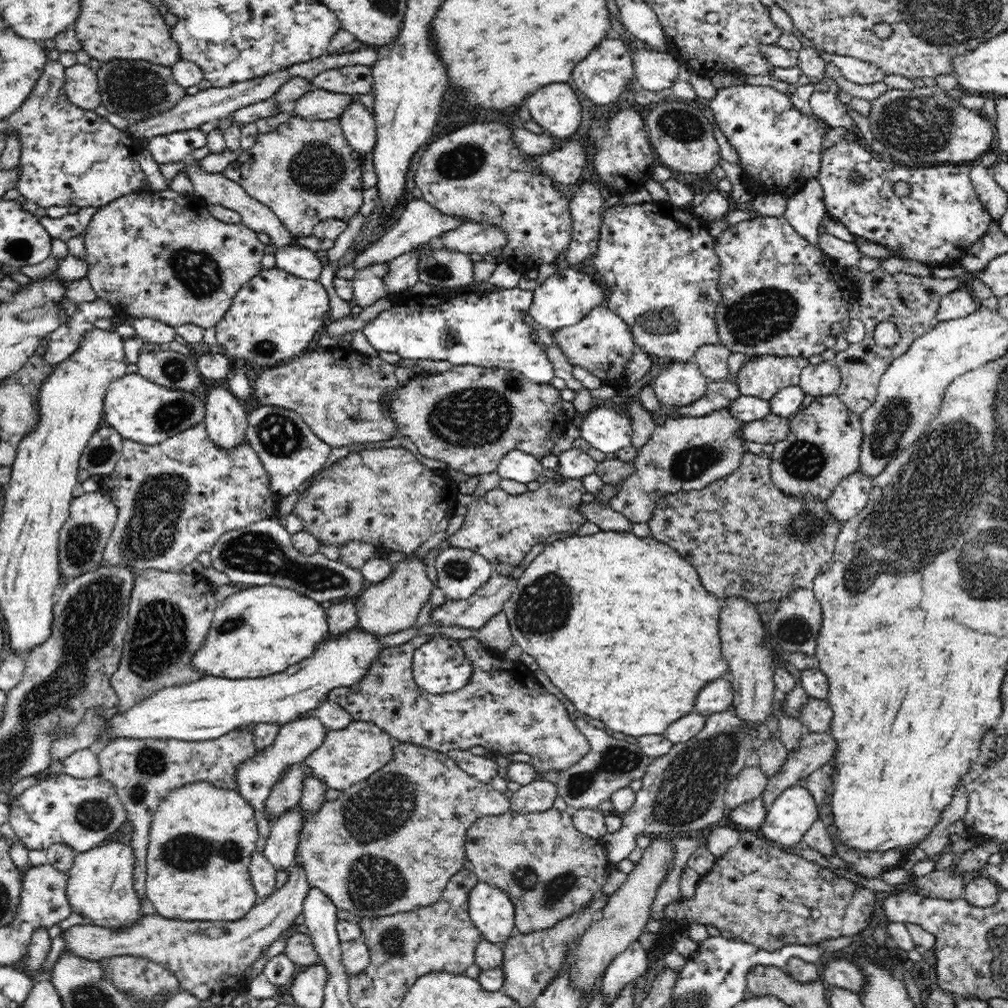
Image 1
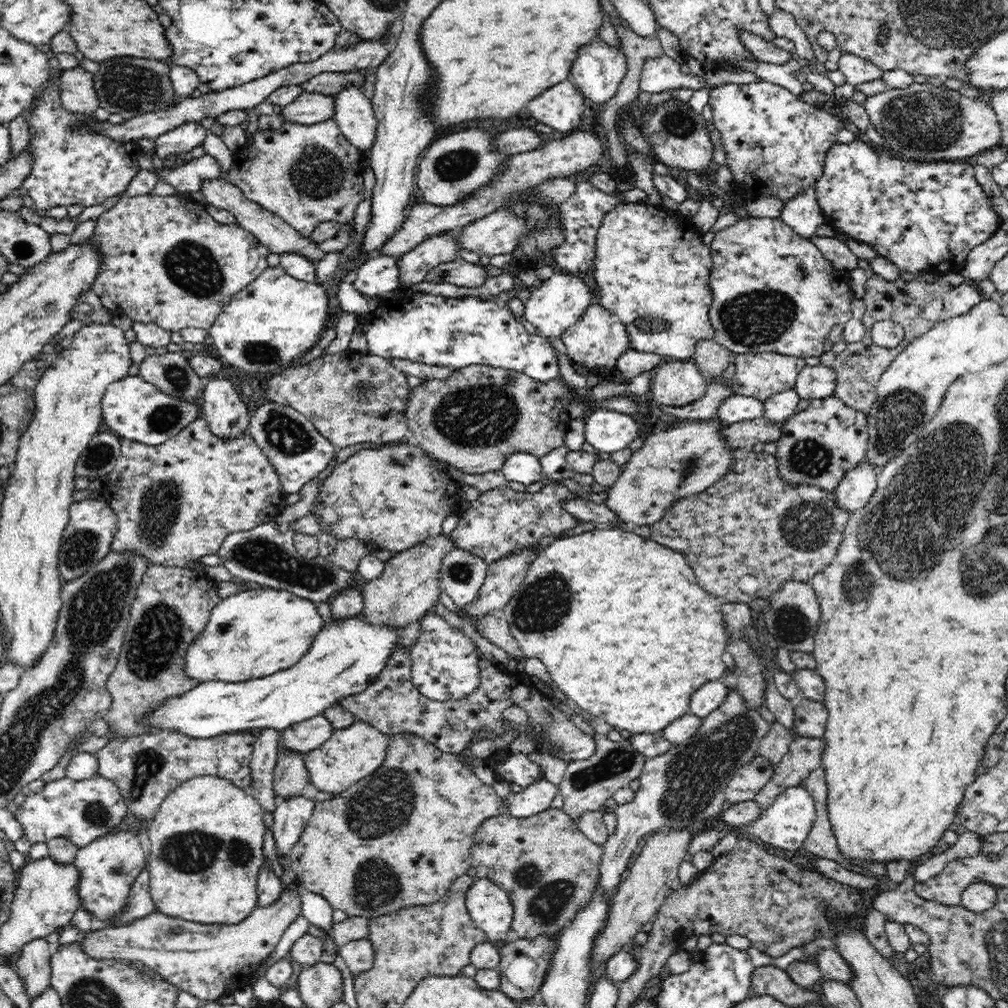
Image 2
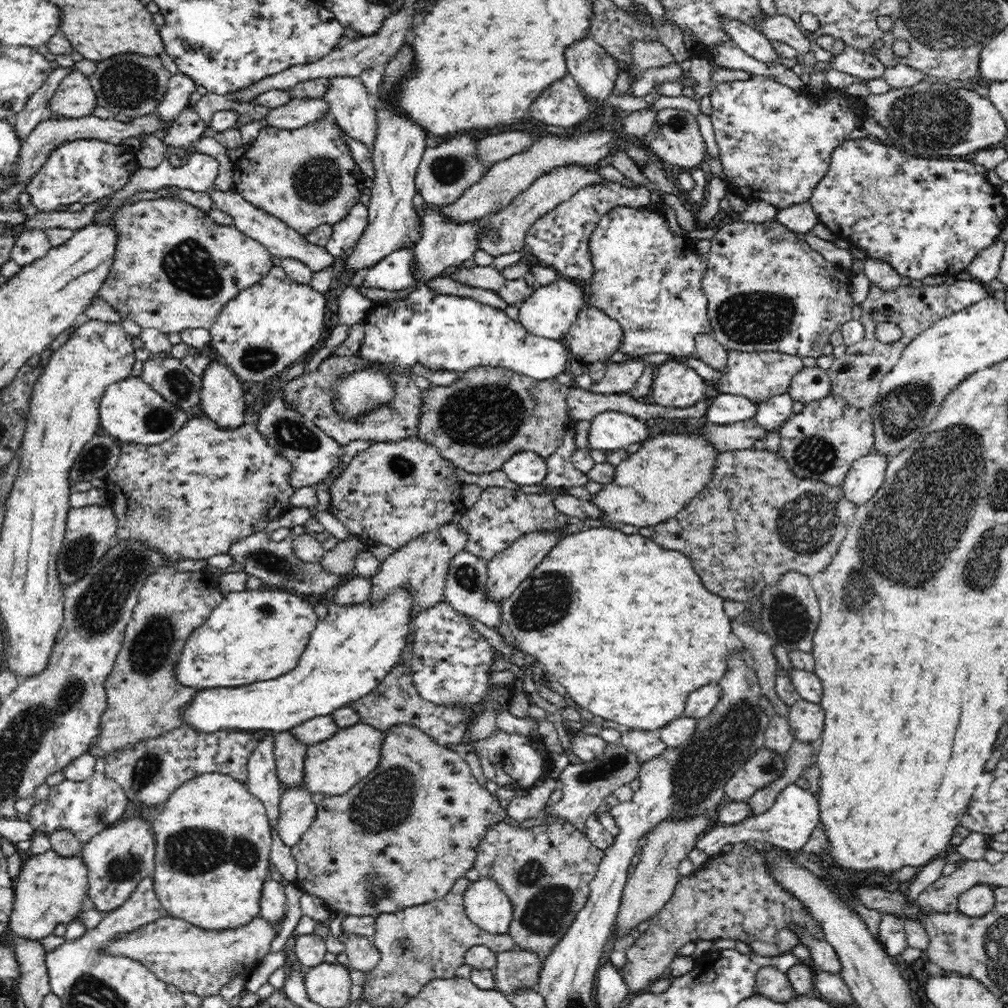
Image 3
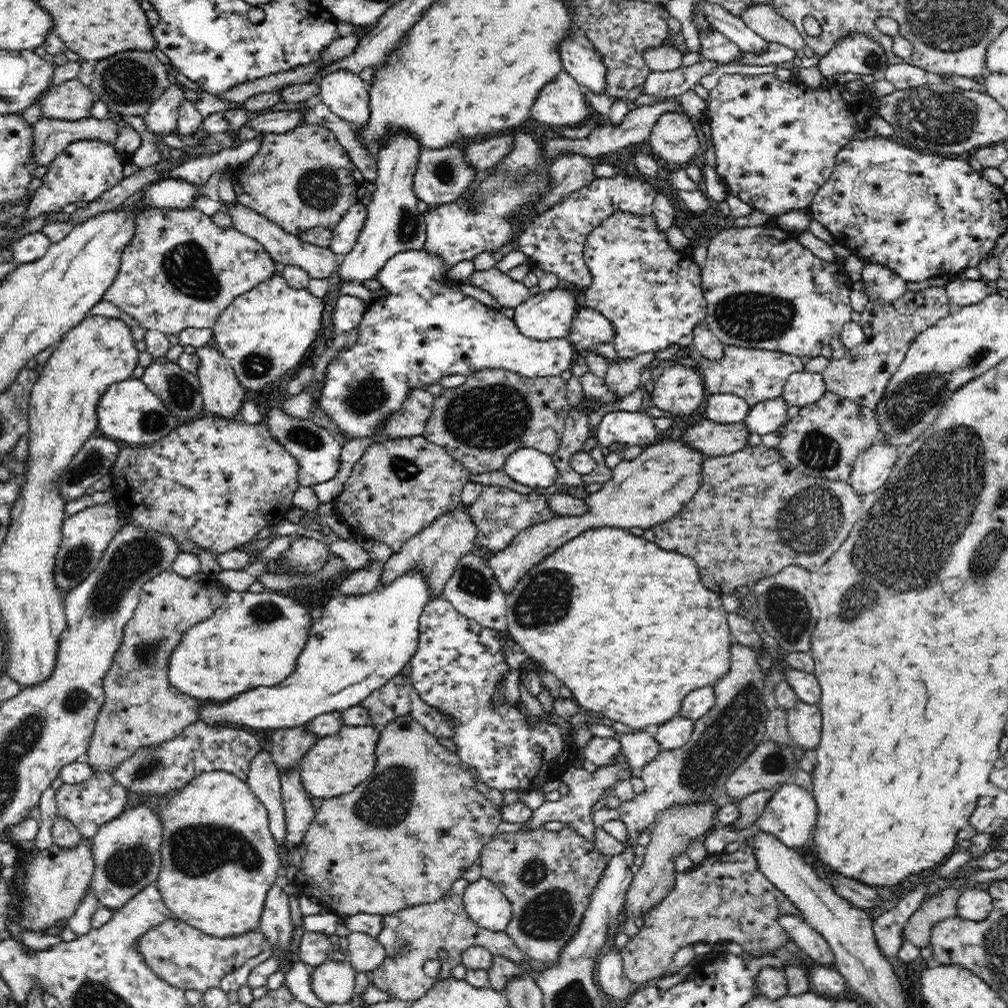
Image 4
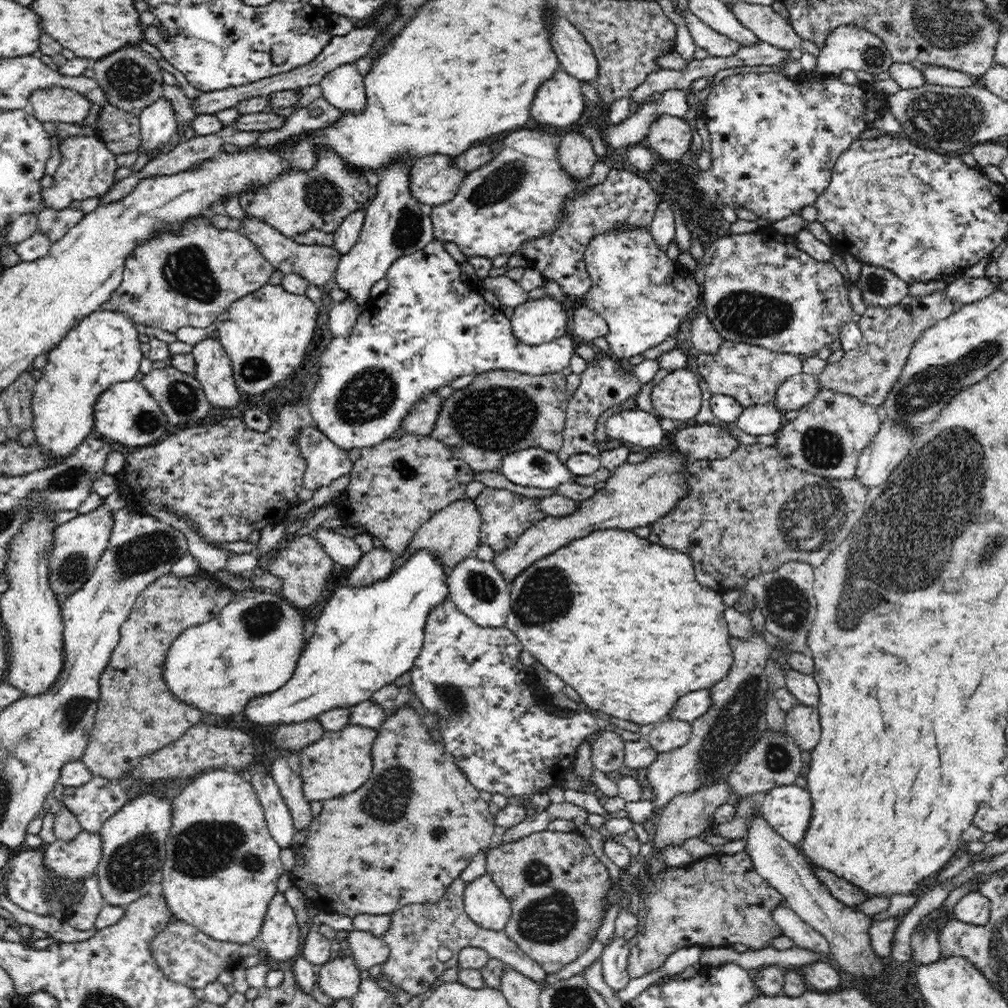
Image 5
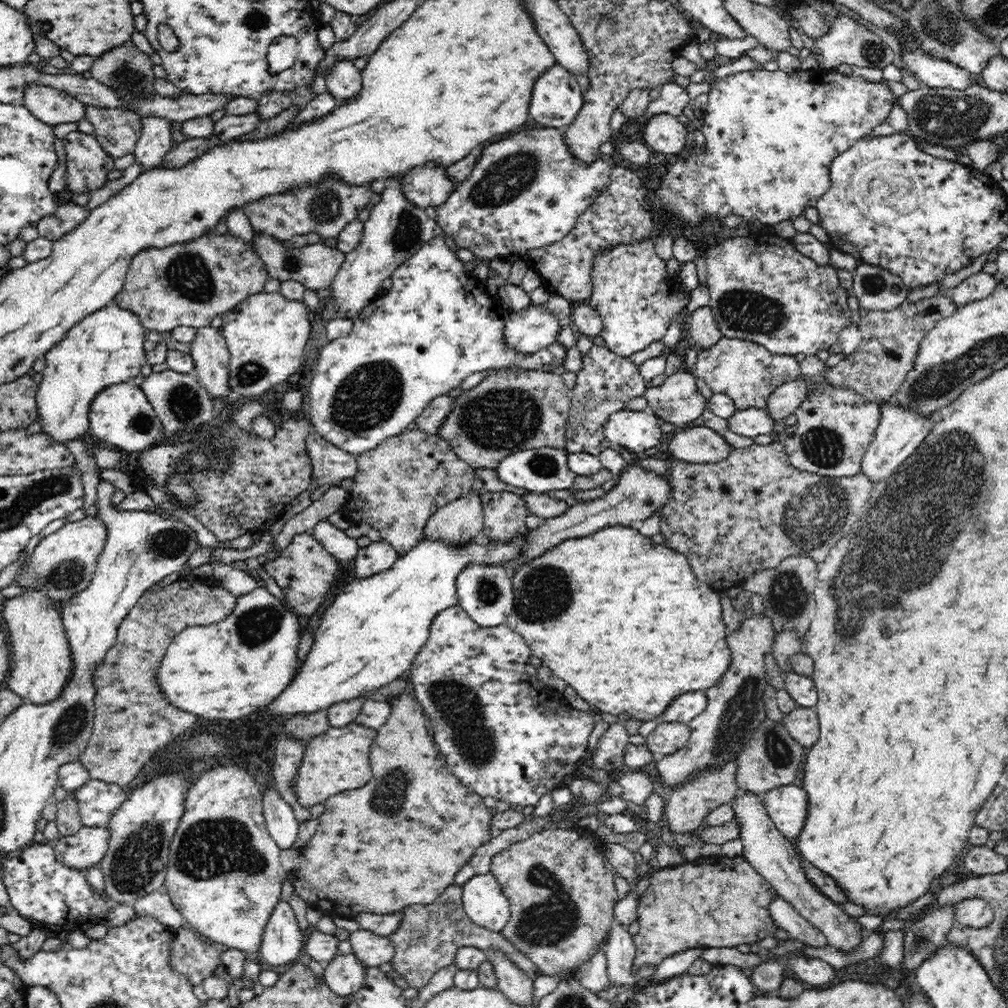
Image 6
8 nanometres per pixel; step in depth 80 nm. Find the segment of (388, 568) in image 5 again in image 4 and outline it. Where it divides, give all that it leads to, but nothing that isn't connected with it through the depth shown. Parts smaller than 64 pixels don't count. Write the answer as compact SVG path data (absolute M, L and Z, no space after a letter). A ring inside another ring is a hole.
M371 560L364 568L352 570L342 581L339 592L344 595L368 594L378 588L380 576L384 572L384 562Z

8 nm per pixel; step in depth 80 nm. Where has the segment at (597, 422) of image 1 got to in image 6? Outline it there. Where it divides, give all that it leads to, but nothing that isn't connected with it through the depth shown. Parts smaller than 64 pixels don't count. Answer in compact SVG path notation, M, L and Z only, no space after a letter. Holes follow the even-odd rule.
M650 410L616 412L609 417L604 432L612 444L636 453L660 446L663 435L657 417Z

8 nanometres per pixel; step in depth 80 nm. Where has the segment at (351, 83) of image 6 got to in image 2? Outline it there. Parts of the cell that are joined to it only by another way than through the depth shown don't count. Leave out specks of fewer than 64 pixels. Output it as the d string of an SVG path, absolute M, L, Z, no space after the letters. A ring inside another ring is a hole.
M346 85L340 92L333 95L335 113L333 119L347 140L360 152L371 151L377 135L377 120L372 108L371 99L364 95L358 85Z

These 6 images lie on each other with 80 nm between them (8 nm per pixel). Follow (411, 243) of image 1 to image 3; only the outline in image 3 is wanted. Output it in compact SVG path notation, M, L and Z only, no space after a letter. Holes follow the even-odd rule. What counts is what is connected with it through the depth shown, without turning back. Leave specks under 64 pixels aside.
M608 130L588 132L588 134L578 134L578 136L574 134L568 137L558 137L553 134L542 137L532 144L528 151L514 154L510 158L491 165L486 176L475 185L467 188L456 202L446 206L437 206L436 211L442 213L446 219L456 221L456 223L488 218L498 210L508 206L511 200L528 189L535 180L538 180L543 174L553 171L554 168L571 164L588 166L588 164L600 162L612 150L623 146L619 138L620 136L614 138L614 132L608 132Z

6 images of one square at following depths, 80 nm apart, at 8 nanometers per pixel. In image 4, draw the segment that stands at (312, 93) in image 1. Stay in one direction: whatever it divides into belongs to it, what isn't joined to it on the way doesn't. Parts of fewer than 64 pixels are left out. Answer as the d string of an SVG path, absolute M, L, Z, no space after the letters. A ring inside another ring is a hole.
M308 105L301 111L272 111L267 110L260 112L254 118L247 118L244 126L254 128L260 133L274 132L284 133L303 124L303 112L308 108Z

